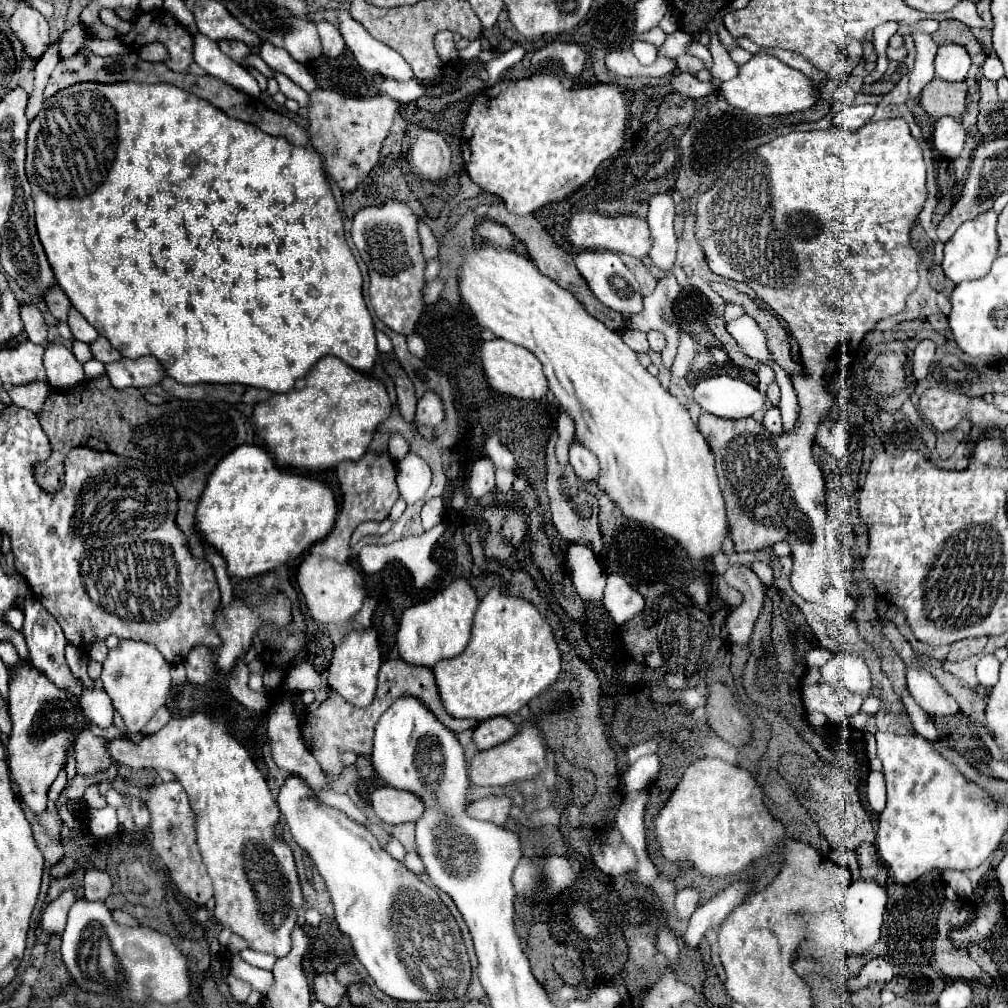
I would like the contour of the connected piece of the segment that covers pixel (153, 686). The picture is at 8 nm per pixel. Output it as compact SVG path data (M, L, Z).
M119 641L119 647L111 649L105 663L101 681L107 695L113 701L115 711L121 715L129 733L141 733L141 729L149 723L157 709L165 707L171 687L171 665L157 651L155 645L147 645L143 641Z

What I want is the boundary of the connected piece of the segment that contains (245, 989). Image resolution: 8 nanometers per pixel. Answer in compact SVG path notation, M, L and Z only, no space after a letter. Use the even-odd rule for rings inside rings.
M229 975L229 977L227 977L227 985L229 985L231 995L233 995L237 1001L247 1001L247 997L249 997L249 993L251 993L249 983L241 981L241 979L235 977L235 975Z

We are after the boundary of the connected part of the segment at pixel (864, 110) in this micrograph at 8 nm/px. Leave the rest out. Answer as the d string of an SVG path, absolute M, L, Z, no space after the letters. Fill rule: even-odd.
M851 105L851 107L845 107L841 113L837 113L833 123L843 131L857 131L873 117L875 109L877 105Z

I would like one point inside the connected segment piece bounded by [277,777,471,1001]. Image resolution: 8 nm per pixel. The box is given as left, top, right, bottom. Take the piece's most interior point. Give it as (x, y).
(404, 936)

